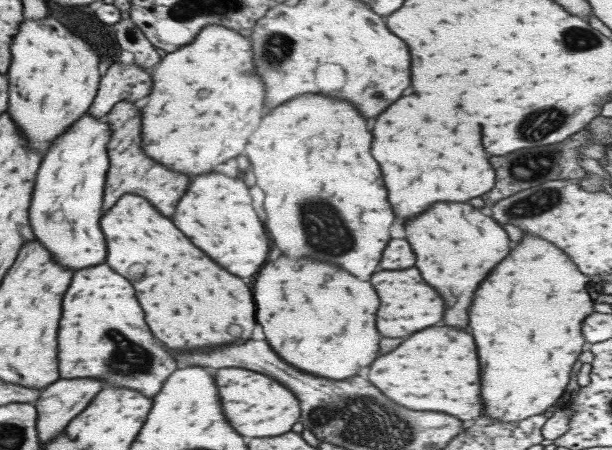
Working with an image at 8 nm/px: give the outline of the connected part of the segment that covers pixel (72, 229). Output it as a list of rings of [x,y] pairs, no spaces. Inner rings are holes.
[[[88,113],[81,115],[50,143],[35,175],[28,208],[29,226],[51,258],[72,271],[100,265],[106,255],[99,219],[109,166],[106,144],[110,136],[110,126],[104,120]]]

